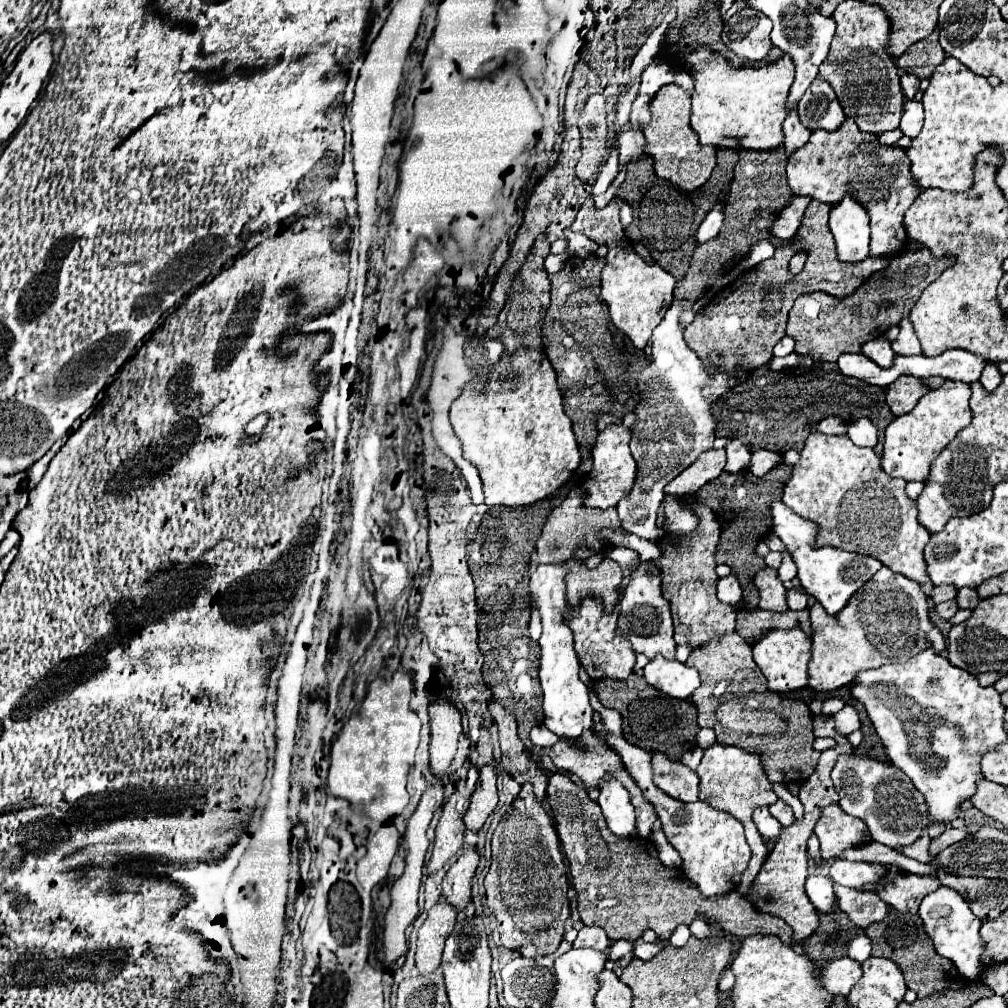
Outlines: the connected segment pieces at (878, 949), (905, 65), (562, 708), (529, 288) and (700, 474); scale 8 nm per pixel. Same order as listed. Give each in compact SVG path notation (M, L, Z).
M889 911L889 915L881 923L869 925L865 929L865 933L873 941L873 953L871 955L893 959L899 965L899 969L903 971L907 987L913 989L917 993L917 997L921 997L921 999L935 995L935 993L943 993L945 989L951 987L951 981L959 981L959 989L963 989L963 985L965 987L973 985L973 981L963 979L961 975L957 977L955 965L935 951L933 941L929 939L919 915Z
M933 31L927 39L921 39L913 43L897 61L897 65L907 71L917 75L919 79L929 79L935 67L945 59L945 51L939 45L939 35Z
M537 565L535 573L531 575L531 591L535 605L541 613L543 621L543 635L539 639L541 647L541 669L539 679L543 687L543 711L545 711L545 725L549 731L557 733L559 737L577 737L583 729L593 727L593 707L589 703L587 685L579 679L577 671L581 663L577 661L575 645L573 645L573 631L567 625L565 613L569 611L567 597L565 597L565 569L557 565Z
M539 235L535 239L535 245L529 253L529 259L523 263L515 283L513 283L513 295L509 295L507 305L501 309L499 317L497 317L497 325L493 329L487 331L489 339L497 339L503 343L505 353L515 353L521 345L527 349L545 349L545 339L543 339L543 319L545 319L545 311L549 307L549 291L551 291L551 283L547 277L547 271L543 267L545 257L549 255L549 241L545 235Z
M711 449L699 455L699 459L681 471L671 483L665 485L665 493L691 495L711 479L715 479L725 467L725 449Z

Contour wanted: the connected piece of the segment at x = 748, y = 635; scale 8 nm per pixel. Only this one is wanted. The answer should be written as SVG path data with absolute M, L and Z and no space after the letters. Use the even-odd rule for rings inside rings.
M753 609L753 611L739 611L737 613L737 633L745 637L749 643L757 641L765 631L769 629L789 629L789 627L801 627L807 635L811 635L811 621L809 621L809 611L783 611L783 613L773 613L773 611L763 611L763 609Z

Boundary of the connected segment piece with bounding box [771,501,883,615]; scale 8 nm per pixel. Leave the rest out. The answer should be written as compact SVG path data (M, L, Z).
M781 501L773 503L773 533L785 543L787 553L793 557L793 561L797 563L799 569L799 581L805 587L805 591L809 595L813 595L831 615L837 615L837 611L841 611L841 607L845 607L845 603L849 601L849 597L867 581L871 579L881 567L883 563L869 557L869 555L859 555L859 553L851 553L847 555L843 549L835 549L835 547L817 547L817 523L803 519L795 513L789 511L789 507L785 507Z

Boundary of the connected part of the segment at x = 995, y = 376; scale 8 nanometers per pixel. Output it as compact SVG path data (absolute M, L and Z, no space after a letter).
M987 363L985 365L985 369L983 369L983 373L981 373L981 385L987 389L987 391L993 391L999 383L1001 383L1001 371L997 371L999 367L995 365L995 363Z

